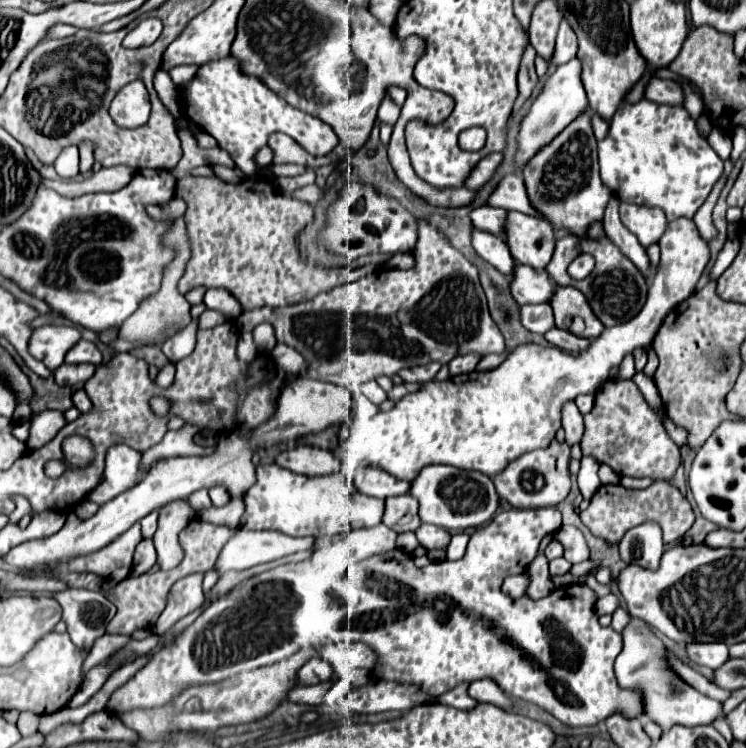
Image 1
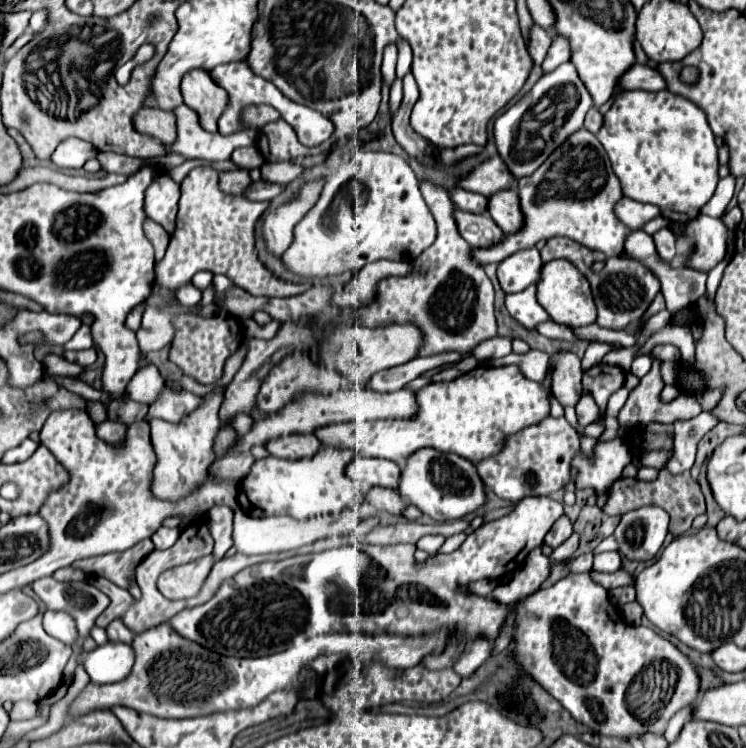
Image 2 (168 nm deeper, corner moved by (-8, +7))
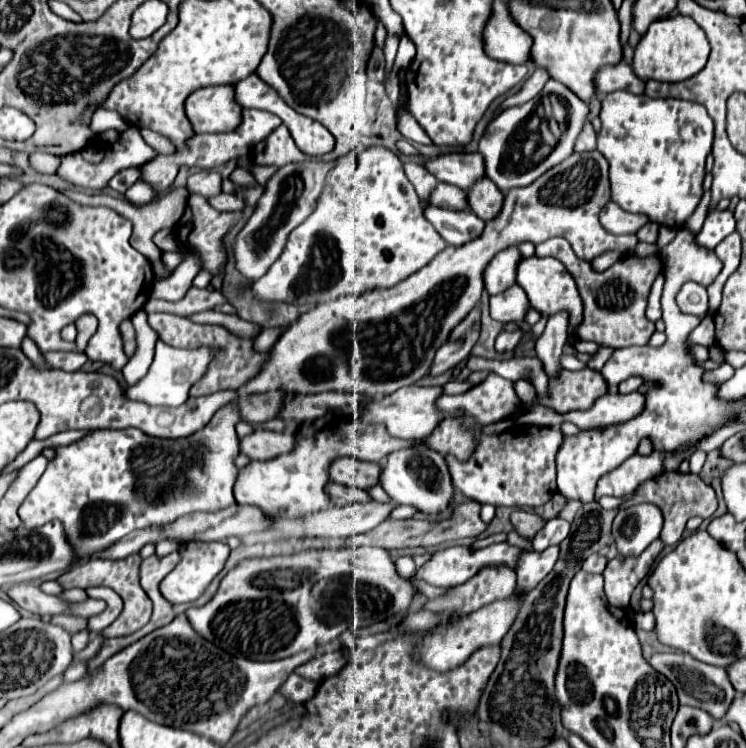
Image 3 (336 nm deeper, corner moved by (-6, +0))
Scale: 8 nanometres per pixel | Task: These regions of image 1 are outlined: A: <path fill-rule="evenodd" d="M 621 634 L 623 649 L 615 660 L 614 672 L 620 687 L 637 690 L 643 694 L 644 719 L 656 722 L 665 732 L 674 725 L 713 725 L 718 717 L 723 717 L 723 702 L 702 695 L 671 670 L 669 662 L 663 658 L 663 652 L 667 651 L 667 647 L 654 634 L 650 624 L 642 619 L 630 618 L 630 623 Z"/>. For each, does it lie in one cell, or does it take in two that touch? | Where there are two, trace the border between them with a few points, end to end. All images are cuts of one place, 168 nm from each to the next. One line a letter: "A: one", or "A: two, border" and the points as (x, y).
A: one

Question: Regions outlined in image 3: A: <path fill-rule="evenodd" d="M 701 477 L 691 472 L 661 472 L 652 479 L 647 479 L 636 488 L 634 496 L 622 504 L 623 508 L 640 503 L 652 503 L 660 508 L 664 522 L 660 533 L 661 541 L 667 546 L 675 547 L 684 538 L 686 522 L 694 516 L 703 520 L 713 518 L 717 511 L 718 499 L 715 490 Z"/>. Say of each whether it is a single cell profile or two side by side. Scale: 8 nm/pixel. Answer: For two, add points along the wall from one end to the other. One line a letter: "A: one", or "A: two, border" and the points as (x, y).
A: one

